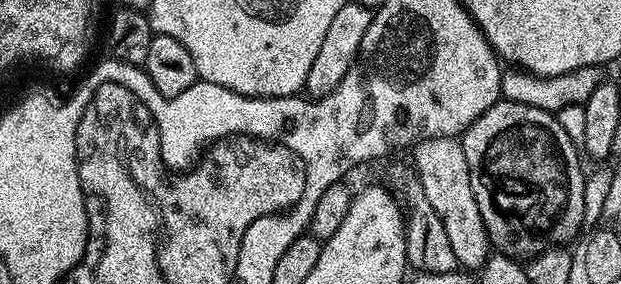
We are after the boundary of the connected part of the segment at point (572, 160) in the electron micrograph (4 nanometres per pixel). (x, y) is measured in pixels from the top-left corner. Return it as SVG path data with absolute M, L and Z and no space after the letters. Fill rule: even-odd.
M507 100L495 102L486 112L482 112L482 116L478 116L478 120L469 124L462 135L462 143L469 164L474 199L485 221L488 239L499 253L517 260L528 260L549 247L559 247L568 244L568 241L571 243L577 237L575 234L584 222L582 154L577 143L566 136L553 111Z

